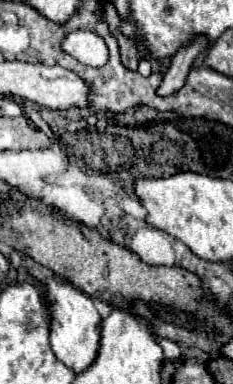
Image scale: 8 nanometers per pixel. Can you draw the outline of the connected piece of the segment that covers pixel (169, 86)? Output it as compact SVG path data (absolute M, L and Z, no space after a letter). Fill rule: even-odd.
M196 36L190 44L184 44L176 52L176 56L172 58L172 64L170 64L168 72L164 74L164 80L162 80L162 84L160 84L160 88L156 92L160 96L168 96L168 94L180 90L192 62L194 62L194 58L198 54L202 54L206 50L206 46L208 46L208 38L204 38L204 36Z

